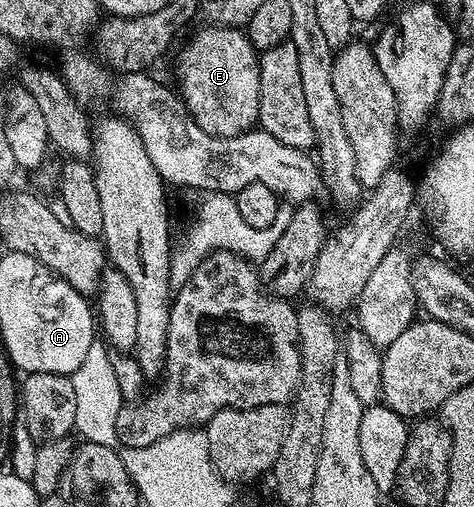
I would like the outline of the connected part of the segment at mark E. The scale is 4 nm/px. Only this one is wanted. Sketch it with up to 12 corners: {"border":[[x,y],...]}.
{"border":[[203,27],[180,55],[181,98],[211,136],[259,119],[246,32]]}

